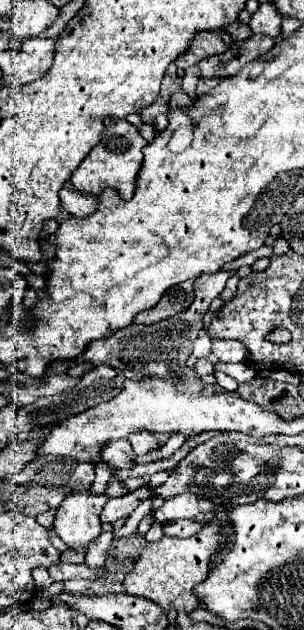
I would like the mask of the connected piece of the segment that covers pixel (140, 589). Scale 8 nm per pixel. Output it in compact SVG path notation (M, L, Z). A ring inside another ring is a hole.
M214 514L214 522L210 522L204 530L190 538L170 538L164 536L160 542L148 542L142 550L134 570L124 580L124 590L134 596L148 598L156 602L166 614L170 610L176 612L192 612L198 608L198 598L194 596L192 588L200 584L208 576L208 564L214 558L220 546L220 526L230 524L224 514Z

